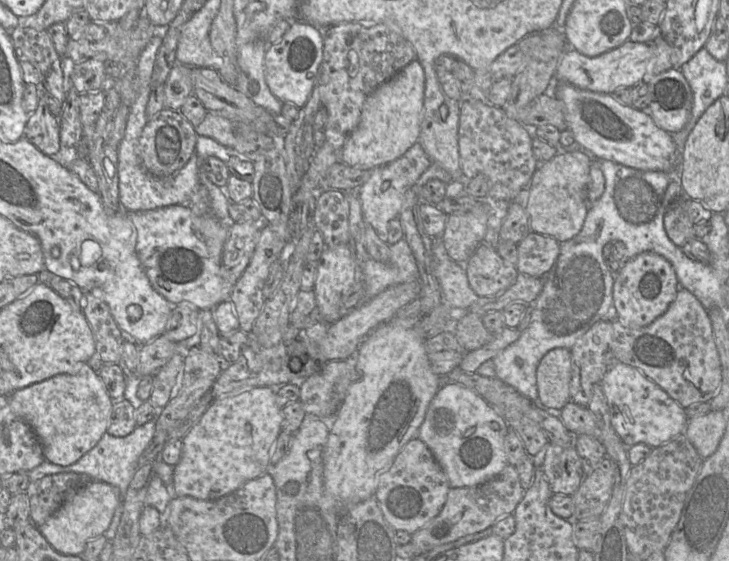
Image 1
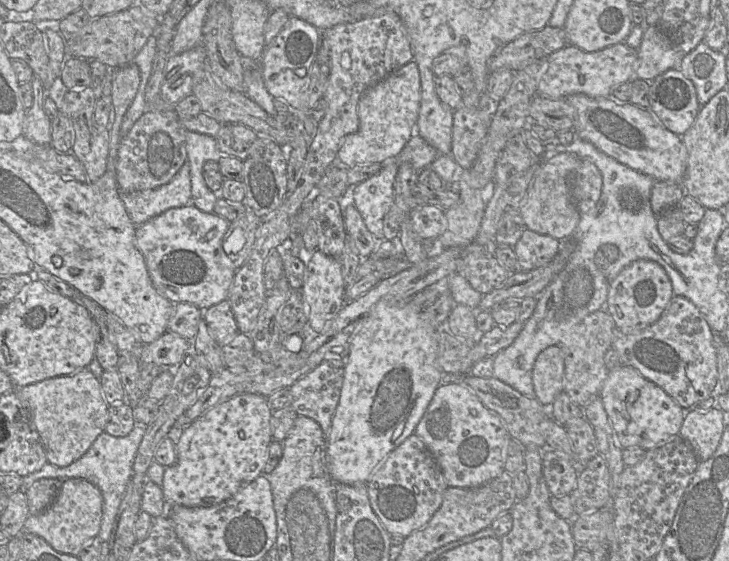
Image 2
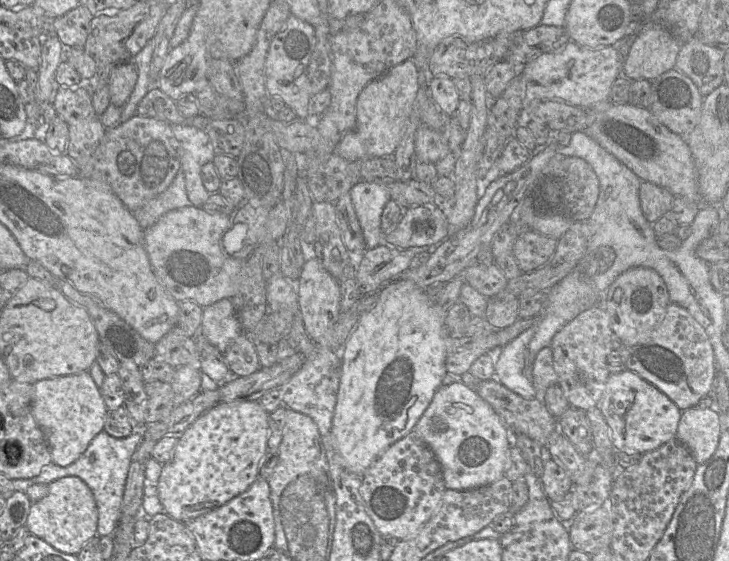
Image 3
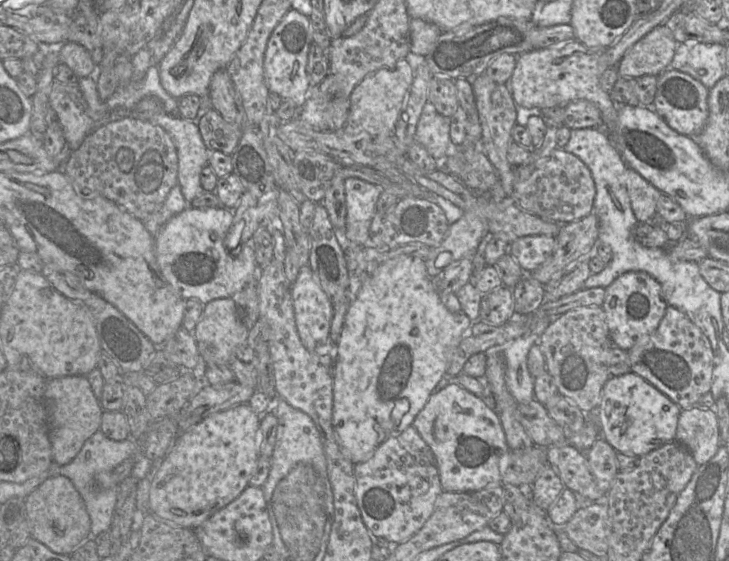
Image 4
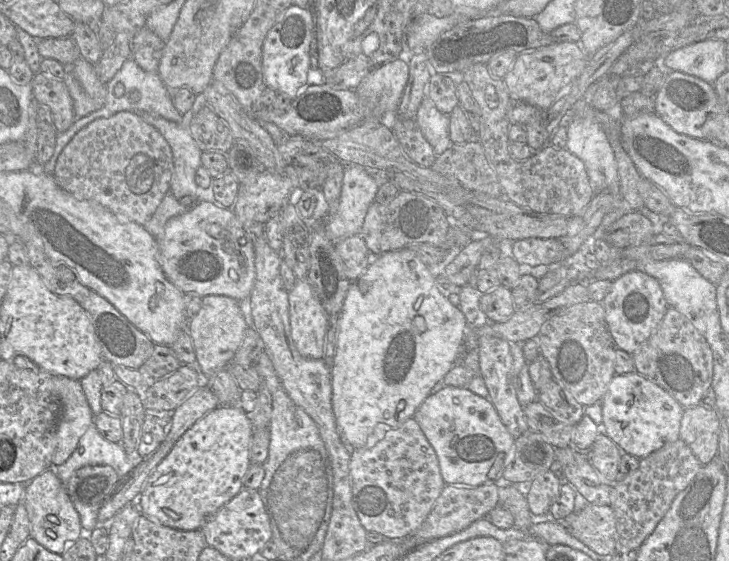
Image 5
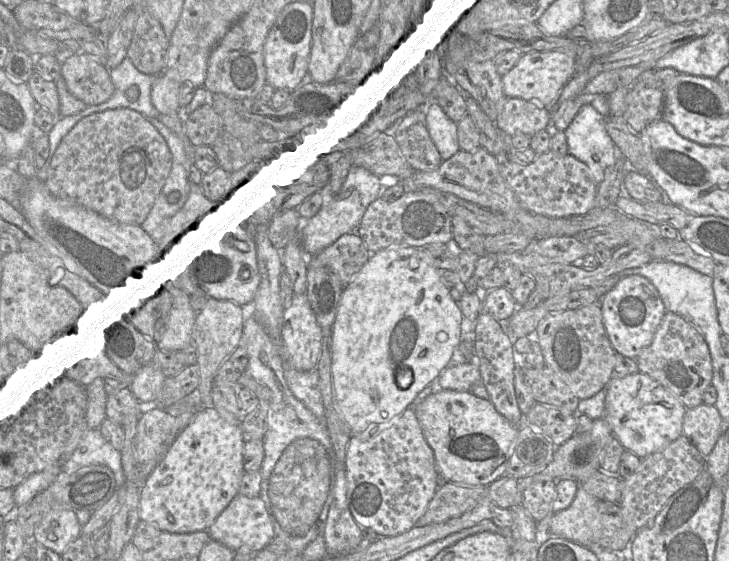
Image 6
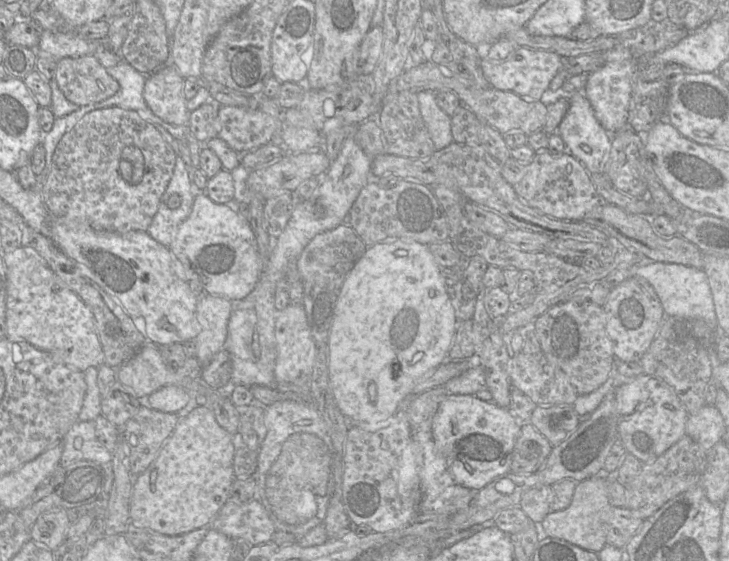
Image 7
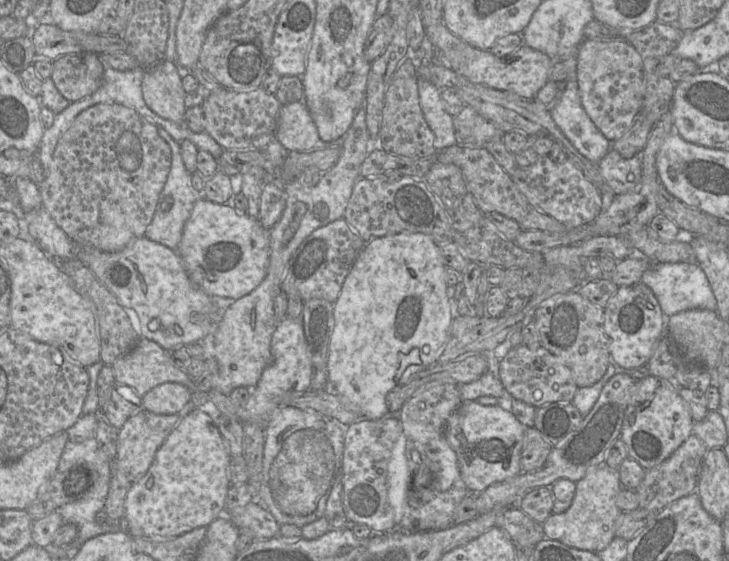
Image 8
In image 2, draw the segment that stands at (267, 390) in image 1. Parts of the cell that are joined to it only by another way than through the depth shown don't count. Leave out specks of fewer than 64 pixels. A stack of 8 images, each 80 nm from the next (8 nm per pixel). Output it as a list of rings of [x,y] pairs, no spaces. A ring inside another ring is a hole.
[[[240,393],[207,410],[176,437],[176,461],[165,467],[161,488],[170,505],[209,507],[239,492],[262,475],[271,435],[271,409],[267,397]]]

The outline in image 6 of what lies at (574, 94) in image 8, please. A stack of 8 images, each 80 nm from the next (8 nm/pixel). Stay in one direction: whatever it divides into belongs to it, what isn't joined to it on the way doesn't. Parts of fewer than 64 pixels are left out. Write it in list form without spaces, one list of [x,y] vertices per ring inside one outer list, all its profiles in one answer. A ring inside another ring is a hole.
[[[591,104],[580,107],[564,134],[568,153],[588,167],[597,185],[603,181],[606,168],[623,158],[607,133],[604,116]]]

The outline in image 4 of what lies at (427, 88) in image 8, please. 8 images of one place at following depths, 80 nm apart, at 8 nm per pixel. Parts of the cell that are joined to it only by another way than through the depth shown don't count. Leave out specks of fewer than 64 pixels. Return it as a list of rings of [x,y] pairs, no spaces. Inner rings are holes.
[[[428,101],[417,123],[415,141],[434,159],[443,161],[453,149],[450,139],[450,117],[438,113]]]

